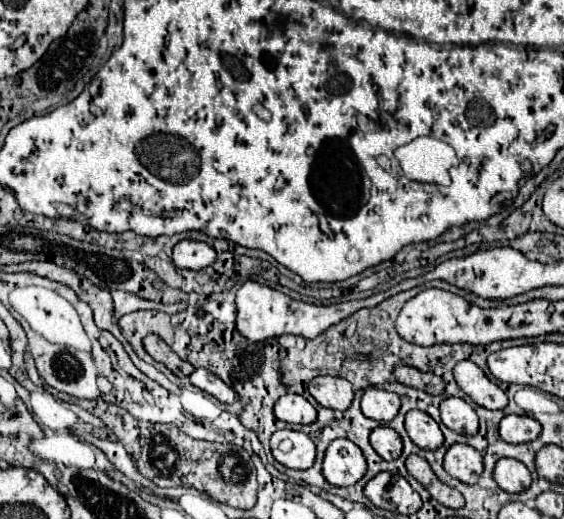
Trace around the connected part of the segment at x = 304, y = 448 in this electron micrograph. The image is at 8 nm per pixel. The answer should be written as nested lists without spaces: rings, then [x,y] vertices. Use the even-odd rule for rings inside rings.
[[[277,430],[271,436],[271,452],[279,464],[295,470],[311,468],[315,462],[313,440],[295,430]]]

